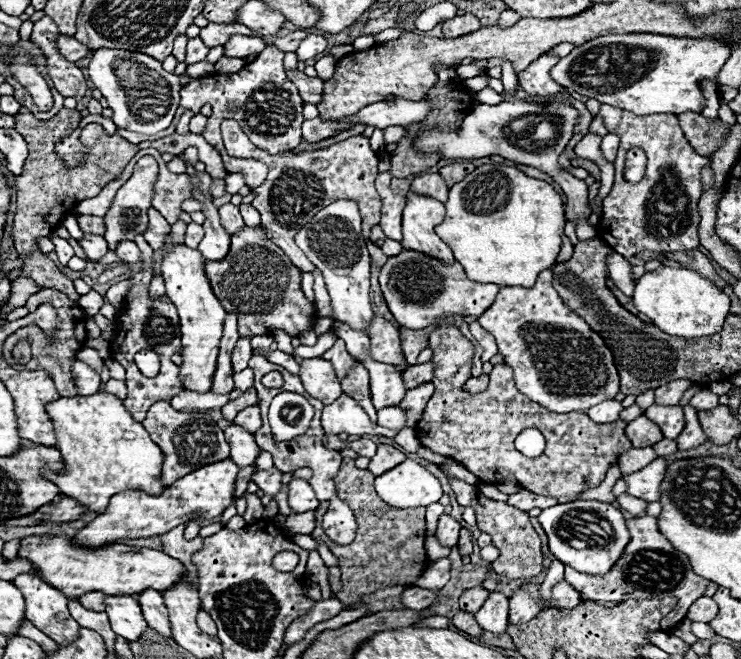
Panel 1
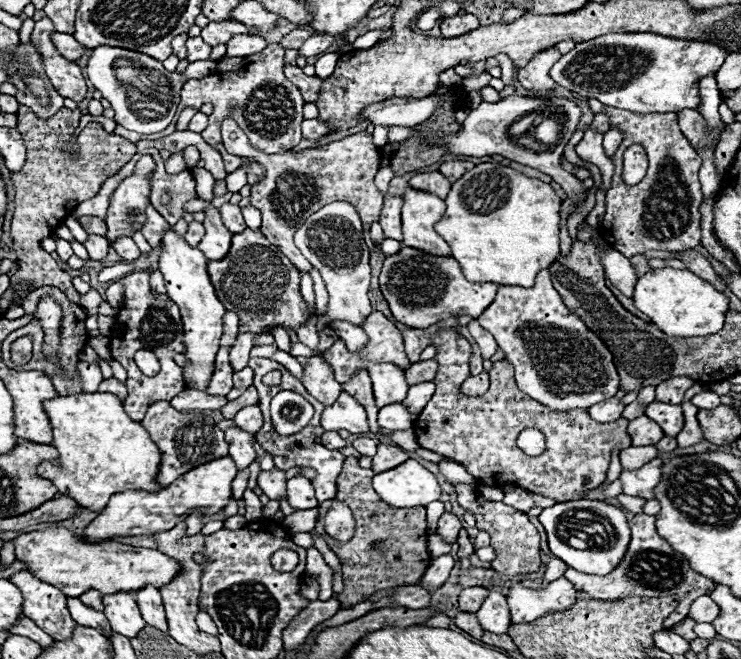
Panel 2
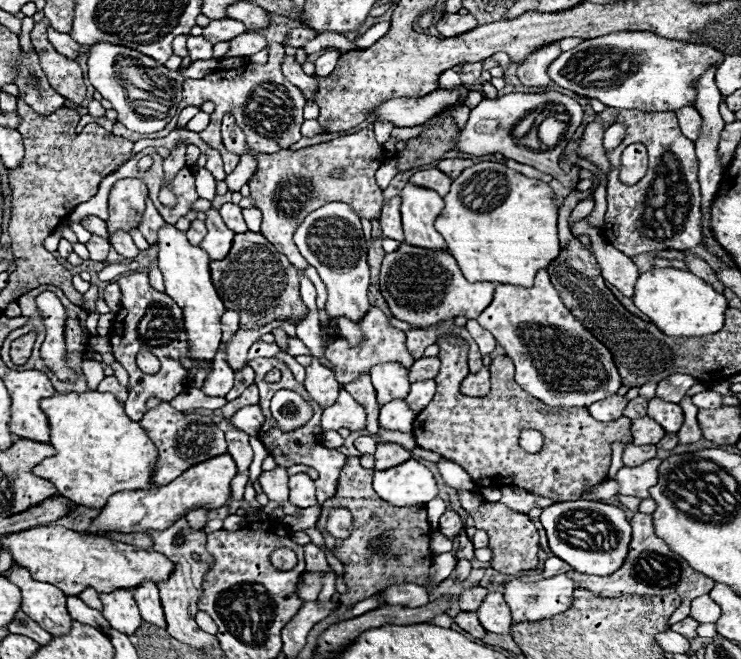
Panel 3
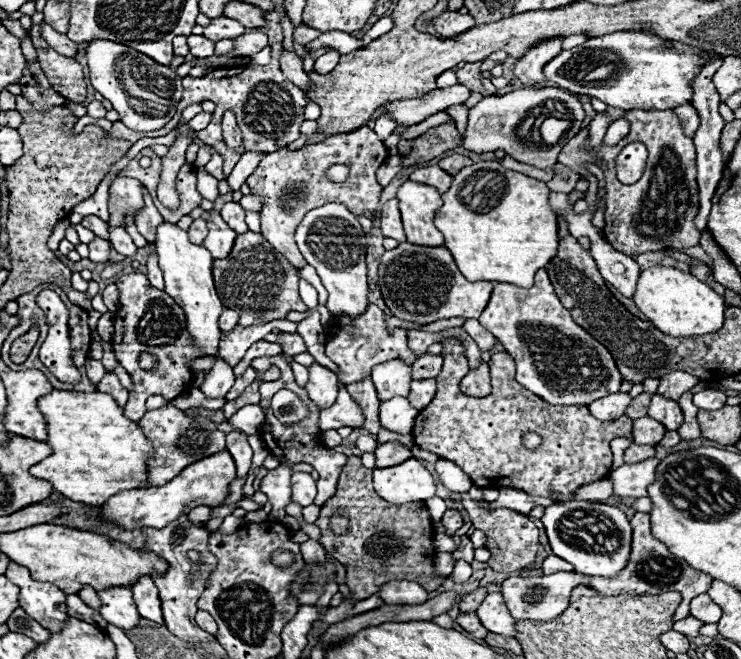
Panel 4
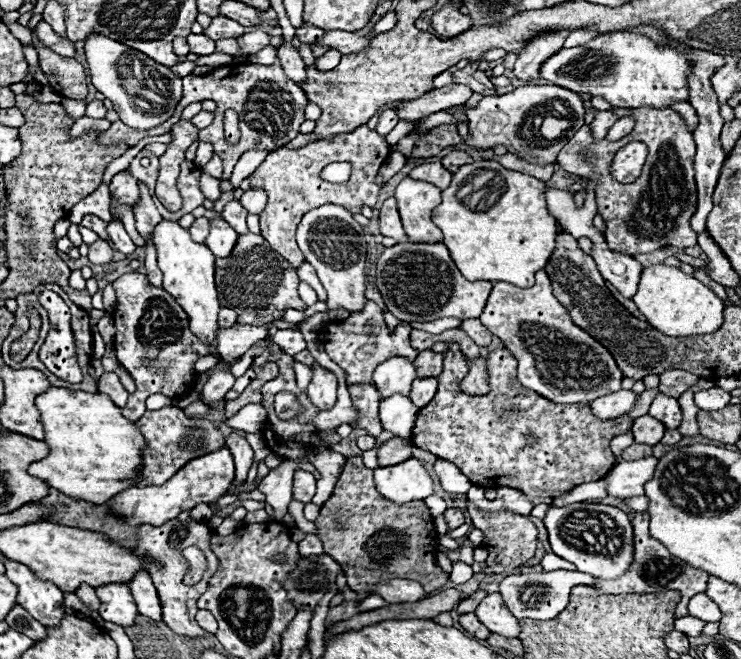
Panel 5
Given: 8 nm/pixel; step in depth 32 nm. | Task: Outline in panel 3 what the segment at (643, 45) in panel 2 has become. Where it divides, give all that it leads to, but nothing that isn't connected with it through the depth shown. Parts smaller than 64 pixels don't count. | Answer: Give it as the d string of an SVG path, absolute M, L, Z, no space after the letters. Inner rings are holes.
M612 32L606 36L598 36L592 40L580 42L576 48L562 52L558 60L554 60L548 68L548 76L562 88L572 90L580 96L596 98L606 106L620 110L642 110L642 112L676 112L684 106L694 106L694 80L708 72L712 66L720 66L724 54L710 46L688 44L682 40L662 38L652 32Z

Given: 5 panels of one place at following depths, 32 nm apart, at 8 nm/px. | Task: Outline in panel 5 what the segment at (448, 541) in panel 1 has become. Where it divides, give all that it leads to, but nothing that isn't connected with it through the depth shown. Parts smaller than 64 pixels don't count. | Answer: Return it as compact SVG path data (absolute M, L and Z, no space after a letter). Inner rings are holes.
M448 508L448 510L444 512L444 520L446 520L446 524L448 524L448 530L454 530L454 528L458 528L458 526L464 524L464 514L462 514L462 510L458 510L458 508Z

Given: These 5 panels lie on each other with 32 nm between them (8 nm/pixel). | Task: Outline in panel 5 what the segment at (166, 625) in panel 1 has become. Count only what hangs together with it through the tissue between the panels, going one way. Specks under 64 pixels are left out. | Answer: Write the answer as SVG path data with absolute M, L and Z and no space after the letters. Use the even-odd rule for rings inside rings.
M138 572L134 576L134 580L128 584L132 590L132 596L136 600L138 612L150 620L162 622L162 608L160 608L160 600L158 600L158 592L152 584L152 578L148 576L148 572Z

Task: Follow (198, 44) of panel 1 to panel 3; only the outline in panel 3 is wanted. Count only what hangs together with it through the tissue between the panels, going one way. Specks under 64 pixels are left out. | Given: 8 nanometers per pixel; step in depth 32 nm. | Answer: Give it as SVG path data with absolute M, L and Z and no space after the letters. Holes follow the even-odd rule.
M188 36L188 56L194 60L208 60L212 58L212 44L206 42L202 36Z

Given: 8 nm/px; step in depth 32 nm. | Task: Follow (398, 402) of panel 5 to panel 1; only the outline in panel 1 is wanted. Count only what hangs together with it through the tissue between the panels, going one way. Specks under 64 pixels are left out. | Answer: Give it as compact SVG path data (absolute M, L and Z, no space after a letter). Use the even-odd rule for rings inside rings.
M388 406L388 408L378 410L378 424L386 426L386 428L396 428L396 430L406 428L404 410L398 406Z

